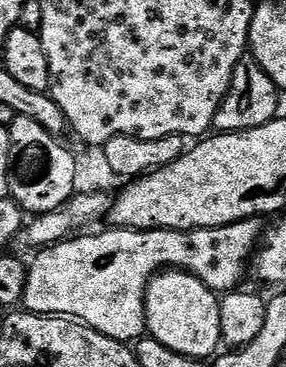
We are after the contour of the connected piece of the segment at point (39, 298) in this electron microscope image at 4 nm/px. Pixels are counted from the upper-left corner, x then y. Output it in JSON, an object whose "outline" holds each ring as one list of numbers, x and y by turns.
{"outline":[[255,218,241,220,219,228,194,228,191,232,170,232,166,228,139,230,136,228,111,227,110,232,98,232,95,236,75,235,59,244,51,244,29,261,26,269,26,285,22,295,25,311,41,316,65,316,94,328,108,338,129,345,147,335,146,291,153,276,163,270,177,270,192,274,204,286,225,294,239,287,242,275,248,272,252,257,264,235,263,221]]}

